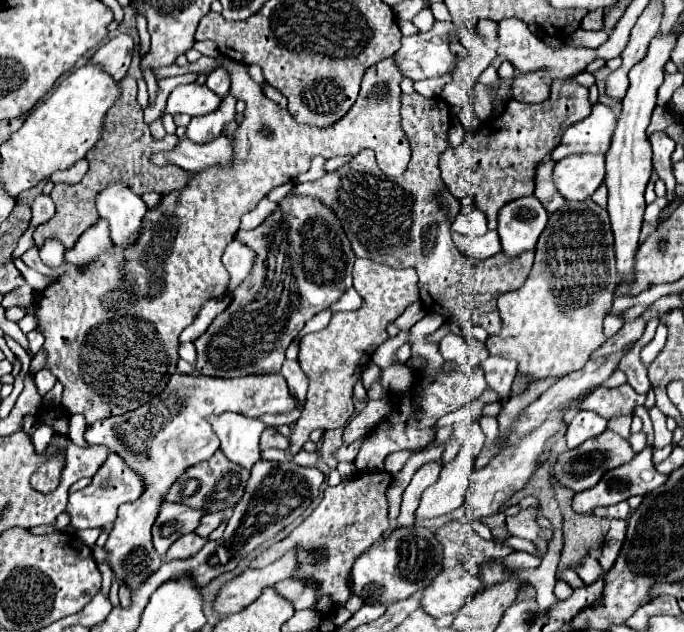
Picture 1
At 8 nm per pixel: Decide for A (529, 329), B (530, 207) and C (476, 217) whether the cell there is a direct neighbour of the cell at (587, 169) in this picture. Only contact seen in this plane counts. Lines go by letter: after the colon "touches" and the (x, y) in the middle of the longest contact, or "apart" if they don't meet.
A: touches (578, 201)
B: apart
C: apart

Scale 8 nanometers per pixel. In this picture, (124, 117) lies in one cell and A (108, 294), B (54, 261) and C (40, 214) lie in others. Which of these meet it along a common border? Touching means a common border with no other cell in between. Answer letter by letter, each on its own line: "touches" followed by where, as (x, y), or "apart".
A: touches (179, 190)
B: touches (56, 240)
C: touches (55, 212)

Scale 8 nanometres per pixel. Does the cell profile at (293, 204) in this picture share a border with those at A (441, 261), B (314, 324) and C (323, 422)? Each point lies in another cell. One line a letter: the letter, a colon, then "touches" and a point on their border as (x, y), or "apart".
A: touches (334, 214)
B: touches (309, 319)
C: touches (352, 271)

